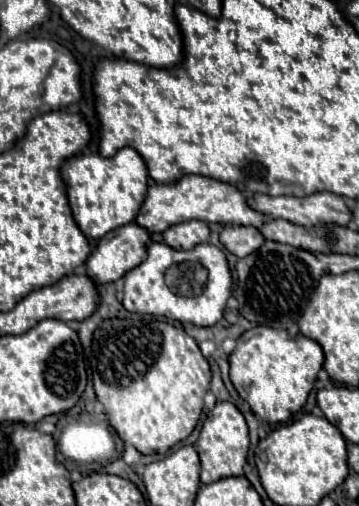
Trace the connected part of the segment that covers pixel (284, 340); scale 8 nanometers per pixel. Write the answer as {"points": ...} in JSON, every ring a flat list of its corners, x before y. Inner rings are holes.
{"points":[[254,326,246,330,230,354,230,380,236,392,250,404,256,418,268,424,288,422,306,402,316,374,322,368,324,354,318,342,302,334,290,336,286,330]]}

